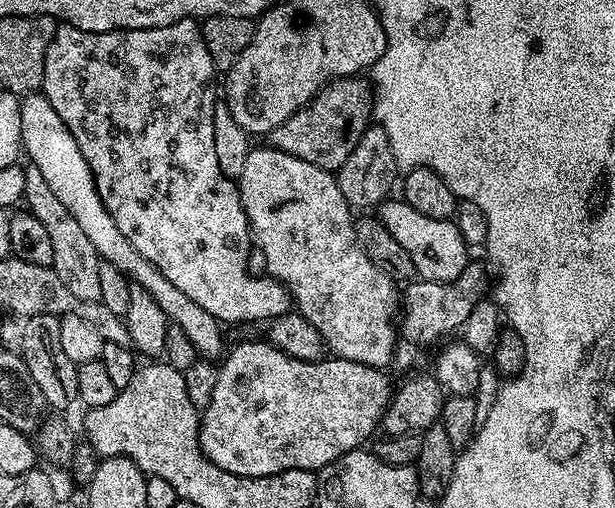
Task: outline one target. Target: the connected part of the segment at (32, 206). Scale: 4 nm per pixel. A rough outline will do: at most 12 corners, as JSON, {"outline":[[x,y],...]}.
{"outline":[[26,164],[28,212],[54,248],[61,282],[100,300],[100,257],[39,171]]}

